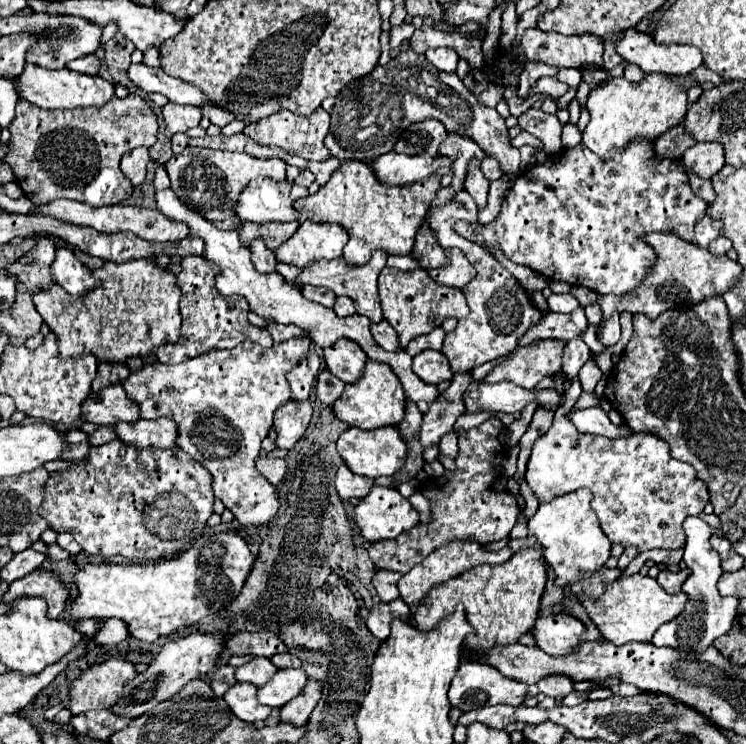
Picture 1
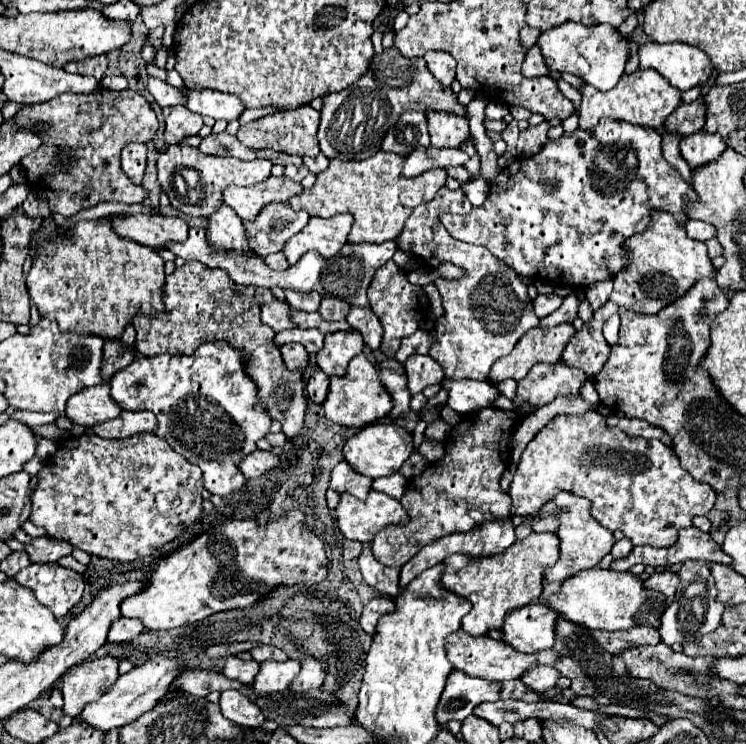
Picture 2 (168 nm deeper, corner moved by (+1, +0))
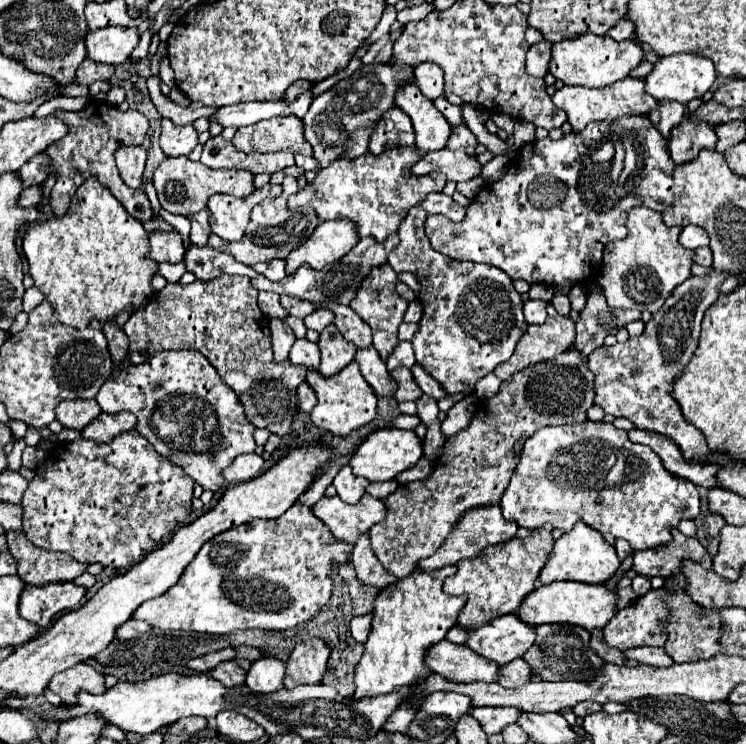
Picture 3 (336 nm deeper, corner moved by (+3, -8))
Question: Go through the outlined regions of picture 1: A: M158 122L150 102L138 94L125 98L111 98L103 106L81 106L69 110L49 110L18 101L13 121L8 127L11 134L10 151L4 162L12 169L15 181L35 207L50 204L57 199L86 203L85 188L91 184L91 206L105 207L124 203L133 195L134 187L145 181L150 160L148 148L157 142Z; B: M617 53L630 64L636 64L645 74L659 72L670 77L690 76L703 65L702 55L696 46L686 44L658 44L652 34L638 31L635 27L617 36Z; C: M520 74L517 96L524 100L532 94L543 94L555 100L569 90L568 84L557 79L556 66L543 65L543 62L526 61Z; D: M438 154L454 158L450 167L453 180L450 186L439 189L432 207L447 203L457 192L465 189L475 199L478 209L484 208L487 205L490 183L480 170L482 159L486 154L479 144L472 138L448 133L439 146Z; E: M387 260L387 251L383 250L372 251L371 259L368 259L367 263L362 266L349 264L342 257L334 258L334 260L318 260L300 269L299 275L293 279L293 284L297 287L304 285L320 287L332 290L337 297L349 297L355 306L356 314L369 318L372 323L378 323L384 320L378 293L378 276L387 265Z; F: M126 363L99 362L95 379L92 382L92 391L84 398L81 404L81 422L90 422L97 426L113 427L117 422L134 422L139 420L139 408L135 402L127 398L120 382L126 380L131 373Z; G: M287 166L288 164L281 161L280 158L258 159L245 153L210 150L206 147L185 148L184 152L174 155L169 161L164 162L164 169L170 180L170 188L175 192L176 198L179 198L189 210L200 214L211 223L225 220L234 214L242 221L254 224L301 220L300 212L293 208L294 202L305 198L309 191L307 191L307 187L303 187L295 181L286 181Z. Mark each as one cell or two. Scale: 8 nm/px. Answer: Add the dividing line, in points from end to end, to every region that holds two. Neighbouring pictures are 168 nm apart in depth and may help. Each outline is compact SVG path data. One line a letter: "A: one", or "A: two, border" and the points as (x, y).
A: two, border (147, 149), (144, 146), (133, 147), (120, 158), (119, 167), (133, 187)
B: one
C: two, border (555, 77), (543, 76), (529, 90), (530, 94)
D: two, border (481, 159), (474, 156), (467, 163), (466, 174), (463, 179), (464, 188)
E: one
F: two, border (119, 384), (106, 385), (92, 391)
G: two, border (285, 181), (266, 176), (255, 177), (235, 198), (235, 213)

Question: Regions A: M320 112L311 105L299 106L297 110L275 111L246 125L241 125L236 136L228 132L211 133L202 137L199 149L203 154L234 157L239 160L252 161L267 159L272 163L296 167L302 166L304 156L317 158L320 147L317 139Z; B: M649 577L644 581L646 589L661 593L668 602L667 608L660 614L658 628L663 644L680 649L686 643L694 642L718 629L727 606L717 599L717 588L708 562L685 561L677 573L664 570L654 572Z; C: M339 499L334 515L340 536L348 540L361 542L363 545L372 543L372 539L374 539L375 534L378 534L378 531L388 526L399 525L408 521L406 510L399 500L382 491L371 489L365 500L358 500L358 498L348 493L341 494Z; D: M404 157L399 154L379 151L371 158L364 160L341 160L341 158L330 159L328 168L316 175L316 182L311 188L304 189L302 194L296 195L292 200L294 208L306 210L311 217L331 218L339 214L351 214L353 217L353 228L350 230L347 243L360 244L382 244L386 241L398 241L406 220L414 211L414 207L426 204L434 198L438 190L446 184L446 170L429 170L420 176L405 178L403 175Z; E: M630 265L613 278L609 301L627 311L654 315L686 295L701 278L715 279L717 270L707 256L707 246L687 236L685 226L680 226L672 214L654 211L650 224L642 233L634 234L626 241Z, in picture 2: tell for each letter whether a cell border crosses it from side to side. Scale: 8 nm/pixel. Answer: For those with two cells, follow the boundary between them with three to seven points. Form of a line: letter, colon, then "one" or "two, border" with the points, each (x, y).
A: two, border (236, 135), (248, 147), (254, 149), (269, 148), (301, 158)
B: two, border (677, 572), (678, 584), (673, 599), (668, 602)
C: one
D: one
E: one

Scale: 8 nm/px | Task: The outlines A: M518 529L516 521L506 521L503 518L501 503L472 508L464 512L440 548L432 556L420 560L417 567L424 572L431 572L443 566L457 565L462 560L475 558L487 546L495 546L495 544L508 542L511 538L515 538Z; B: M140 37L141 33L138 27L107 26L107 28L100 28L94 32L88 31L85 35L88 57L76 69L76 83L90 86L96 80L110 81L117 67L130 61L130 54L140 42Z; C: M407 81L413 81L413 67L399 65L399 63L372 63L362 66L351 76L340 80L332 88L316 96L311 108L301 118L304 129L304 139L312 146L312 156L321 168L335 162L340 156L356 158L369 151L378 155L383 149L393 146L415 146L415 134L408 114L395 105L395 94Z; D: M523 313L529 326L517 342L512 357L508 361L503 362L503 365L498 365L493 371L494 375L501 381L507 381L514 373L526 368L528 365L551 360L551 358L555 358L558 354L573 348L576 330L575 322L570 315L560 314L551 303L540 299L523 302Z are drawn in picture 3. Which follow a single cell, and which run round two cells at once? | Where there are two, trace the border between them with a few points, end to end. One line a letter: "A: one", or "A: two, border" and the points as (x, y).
A: one
B: two, border (88, 57), (94, 61), (108, 63), (116, 67)
C: two, border (394, 105), (375, 124), (368, 139), (367, 146), (369, 150)
D: two, border (548, 303), (545, 319), (541, 323), (529, 325)

